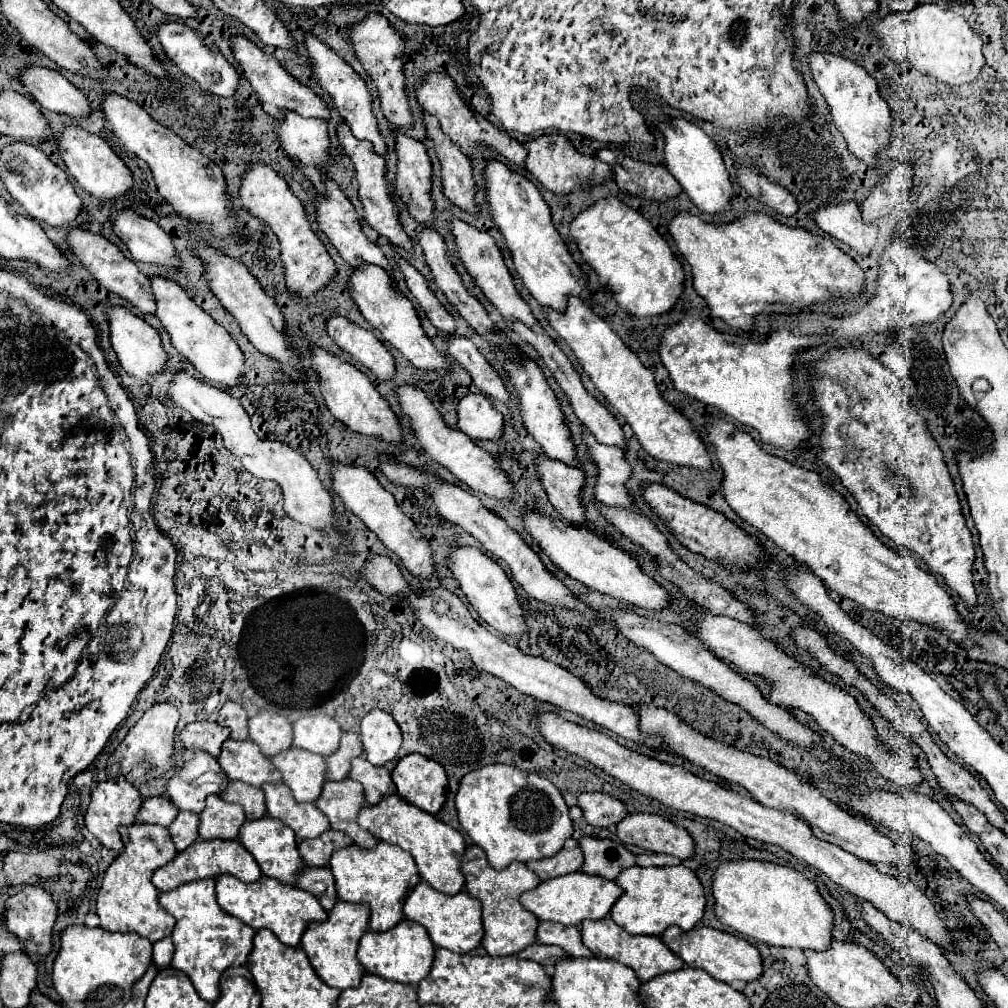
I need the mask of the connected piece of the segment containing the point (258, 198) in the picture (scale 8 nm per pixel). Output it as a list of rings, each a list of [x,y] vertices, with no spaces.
[[[267,165],[249,167],[249,171],[241,179],[239,197],[243,207],[247,207],[247,211],[251,211],[257,219],[269,223],[273,233],[279,237],[287,291],[297,293],[301,297],[311,297],[335,281],[337,277],[335,261],[331,259],[325,245],[313,231],[307,213],[303,209],[303,203],[289,191],[287,183],[271,167]]]

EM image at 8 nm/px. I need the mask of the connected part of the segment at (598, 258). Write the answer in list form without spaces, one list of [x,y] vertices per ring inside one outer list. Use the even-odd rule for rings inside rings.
[[[617,197],[601,199],[597,205],[591,205],[587,211],[579,213],[571,223],[571,235],[583,255],[583,259],[597,271],[603,287],[609,287],[613,295],[617,295],[617,303],[635,317],[651,317],[669,313],[677,299],[683,293],[685,271],[683,265],[675,259],[667,241],[651,227],[651,223],[639,215],[635,209],[621,203]]]

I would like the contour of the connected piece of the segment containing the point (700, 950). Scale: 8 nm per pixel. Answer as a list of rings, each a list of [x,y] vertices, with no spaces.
[[[669,927],[663,935],[661,935],[663,943],[675,951],[675,955],[679,955],[689,967],[701,967],[705,969],[711,977],[725,981],[725,983],[733,983],[733,981],[755,981],[759,979],[759,975],[763,973],[763,961],[761,955],[757,951],[755,945],[747,943],[741,937],[717,931],[717,929],[709,929],[709,927],[695,927],[691,931],[681,931],[679,927]]]

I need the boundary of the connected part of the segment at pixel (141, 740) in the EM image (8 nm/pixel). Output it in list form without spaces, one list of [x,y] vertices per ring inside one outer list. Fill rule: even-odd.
[[[161,703],[153,705],[149,711],[143,713],[143,717],[135,723],[135,727],[129,729],[127,737],[119,743],[119,747],[113,751],[113,755],[107,761],[107,777],[119,777],[123,775],[131,785],[139,787],[151,779],[161,777],[169,769],[175,767],[173,753],[175,753],[175,727],[179,723],[179,711],[175,705]]]

